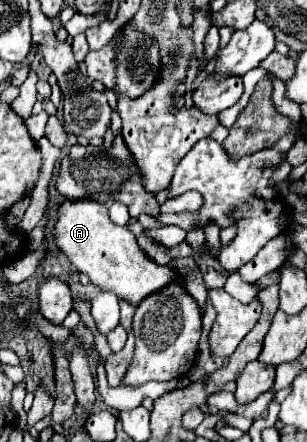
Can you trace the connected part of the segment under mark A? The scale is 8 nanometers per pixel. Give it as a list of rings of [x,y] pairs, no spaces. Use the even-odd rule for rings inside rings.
[[[65,200],[59,206],[59,220],[53,234],[57,246],[65,252],[75,270],[87,274],[91,278],[91,284],[95,284],[97,288],[105,292],[117,292],[117,298],[133,306],[141,304],[145,296],[151,296],[153,292],[165,288],[165,284],[177,280],[175,270],[171,270],[169,266],[159,266],[139,248],[137,238],[127,226],[111,222],[107,206],[103,204],[91,200]]]

